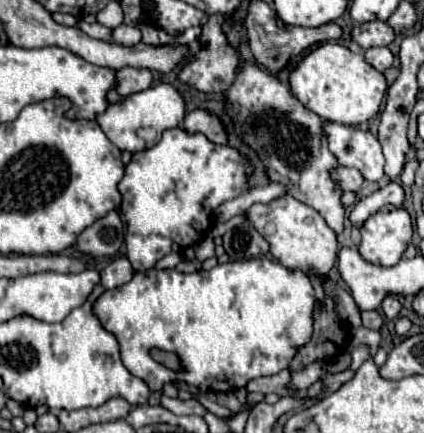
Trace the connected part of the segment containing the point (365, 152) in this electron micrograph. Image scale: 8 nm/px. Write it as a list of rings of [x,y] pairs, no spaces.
[[[328,122],[328,146],[342,166],[356,166],[366,180],[384,178],[384,154],[380,142],[370,132]]]

